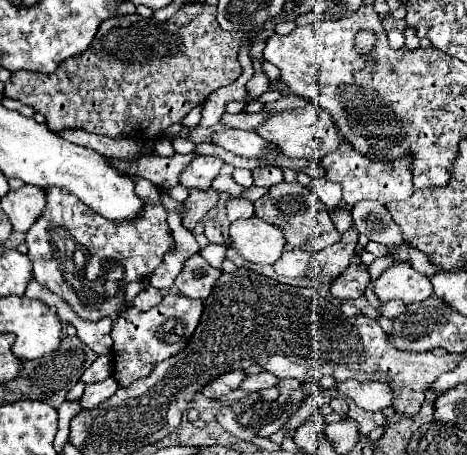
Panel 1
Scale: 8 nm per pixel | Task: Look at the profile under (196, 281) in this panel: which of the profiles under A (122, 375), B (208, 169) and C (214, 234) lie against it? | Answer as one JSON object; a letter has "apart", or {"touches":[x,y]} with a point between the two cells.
{"A":{"touches":[190,298]},"B":"apart","C":"apart"}

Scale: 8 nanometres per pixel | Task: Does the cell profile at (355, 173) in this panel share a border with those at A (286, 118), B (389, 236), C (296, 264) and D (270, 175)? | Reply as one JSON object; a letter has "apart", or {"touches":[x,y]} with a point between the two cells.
{"A":{"touches":[332,151]},"B":{"touches":[372,200]},"C":"apart","D":"apart"}

